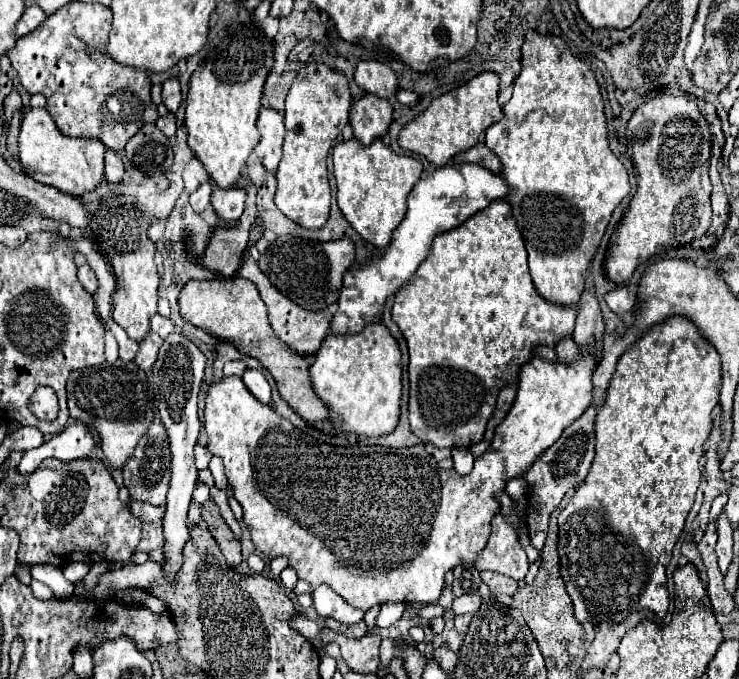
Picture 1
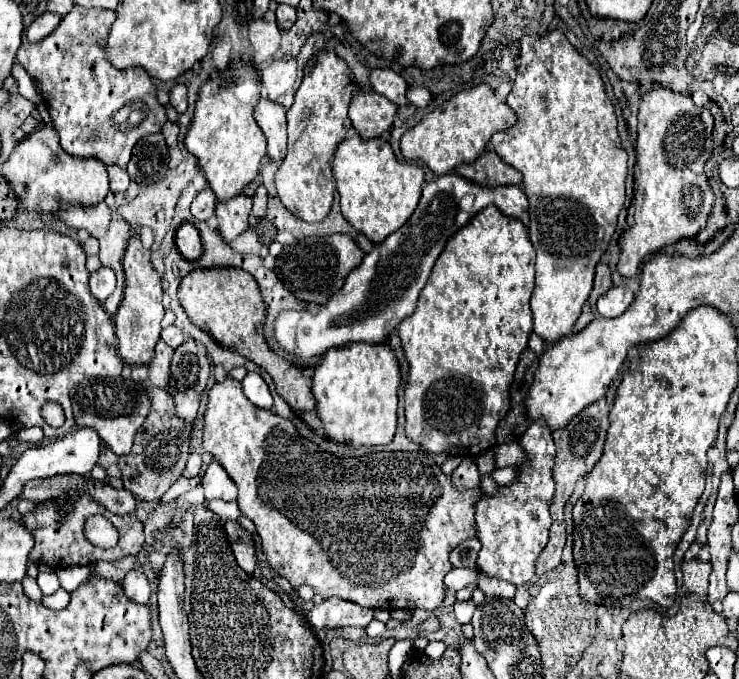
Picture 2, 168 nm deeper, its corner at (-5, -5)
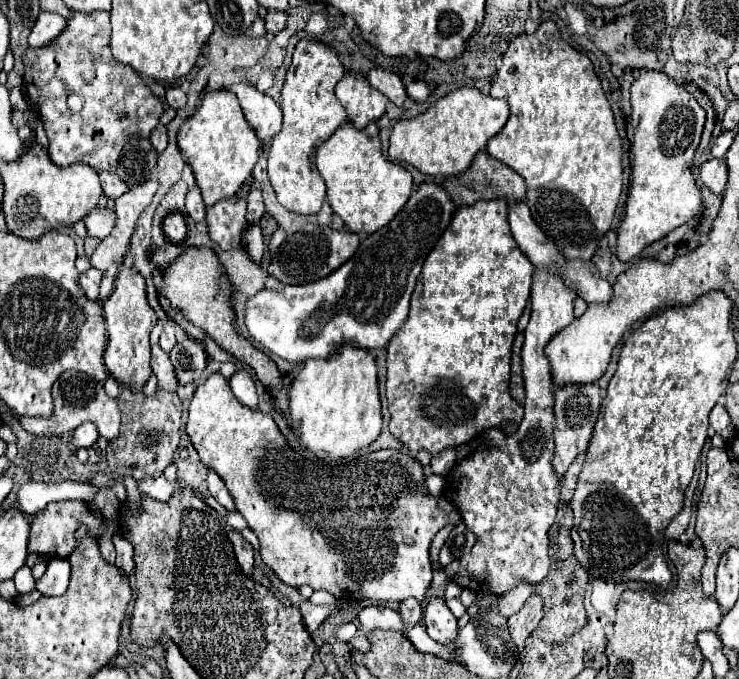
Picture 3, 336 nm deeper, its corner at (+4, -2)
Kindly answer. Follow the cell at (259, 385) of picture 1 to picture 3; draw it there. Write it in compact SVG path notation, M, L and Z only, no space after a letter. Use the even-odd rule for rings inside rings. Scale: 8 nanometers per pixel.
M237 371L231 379L229 379L231 391L233 395L247 407L255 409L257 407L257 391L255 391L255 383L251 379L251 375L247 371Z

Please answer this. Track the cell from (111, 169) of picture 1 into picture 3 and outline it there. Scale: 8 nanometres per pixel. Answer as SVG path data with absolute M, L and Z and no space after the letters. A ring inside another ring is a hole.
M99 173L99 179L101 179L101 187L103 187L105 197L117 199L125 191L129 191L129 187L125 183L121 183L121 179L115 173Z

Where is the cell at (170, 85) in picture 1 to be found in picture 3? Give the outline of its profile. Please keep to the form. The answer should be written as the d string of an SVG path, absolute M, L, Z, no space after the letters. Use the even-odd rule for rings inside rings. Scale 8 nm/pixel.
M179 87L167 89L167 95L165 97L167 97L167 105L173 107L173 109L181 109L181 107L187 105L187 95Z

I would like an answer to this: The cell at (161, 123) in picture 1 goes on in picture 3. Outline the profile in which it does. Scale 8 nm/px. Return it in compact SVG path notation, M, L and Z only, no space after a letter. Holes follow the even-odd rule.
M159 123L159 125L155 127L155 131L151 133L149 141L151 141L153 149L155 149L157 153L161 153L161 151L167 147L167 129L165 129L165 125L161 125L161 123Z

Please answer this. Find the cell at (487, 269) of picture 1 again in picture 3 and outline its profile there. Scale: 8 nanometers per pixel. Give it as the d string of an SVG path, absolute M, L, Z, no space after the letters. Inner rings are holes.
M483 199L477 201L469 207L461 207L455 211L449 227L433 247L433 251L427 255L423 263L423 273L419 275L417 287L411 295L411 311L403 327L395 333L391 343L387 345L387 403L389 403L389 431L393 437L397 437L411 453L417 453L419 449L427 449L431 455L437 455L445 447L459 447L475 437L479 437L485 429L491 427L501 427L501 423L521 423L523 419L523 405L515 401L509 393L509 379L511 379L511 345L513 337L517 333L517 321L527 305L529 291L531 291L531 275L533 275L533 265L531 261L521 253L519 245L515 243L509 221L507 221L507 201L503 199Z

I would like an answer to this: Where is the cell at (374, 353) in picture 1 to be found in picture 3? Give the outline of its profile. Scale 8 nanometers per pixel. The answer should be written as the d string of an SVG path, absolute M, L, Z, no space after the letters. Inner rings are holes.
M343 347L335 357L309 359L291 383L289 389L289 413L297 423L295 431L301 445L319 459L337 461L353 455L355 451L369 447L381 433L381 401L377 391L377 363L365 349Z

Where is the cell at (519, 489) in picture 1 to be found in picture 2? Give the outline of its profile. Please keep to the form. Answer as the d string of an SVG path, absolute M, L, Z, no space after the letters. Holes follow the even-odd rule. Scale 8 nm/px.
M508 466L508 468L496 468L492 472L492 478L498 486L510 486L514 482L518 482L518 468Z

